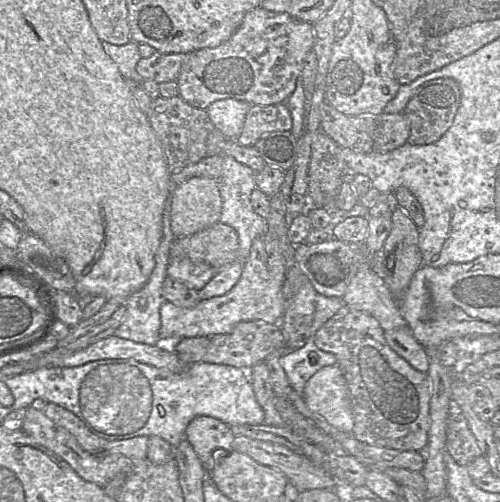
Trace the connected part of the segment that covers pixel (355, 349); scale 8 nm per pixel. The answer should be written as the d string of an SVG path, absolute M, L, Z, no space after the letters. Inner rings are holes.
M345 305L317 333L319 349L334 354L346 380L352 405L354 428L352 435L359 441L399 451L424 450L428 444L430 427L430 380L427 373L414 369L387 344L384 330L368 313Z

